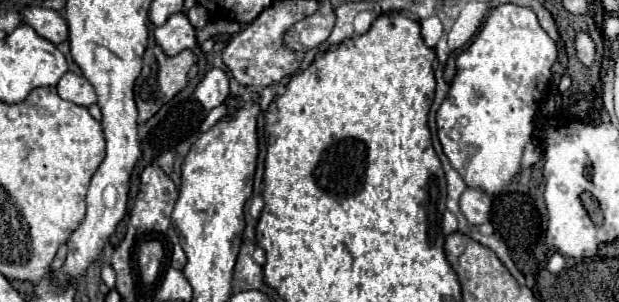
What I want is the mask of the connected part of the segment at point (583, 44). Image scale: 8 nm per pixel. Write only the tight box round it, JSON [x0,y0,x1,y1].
[575,33,596,67]

